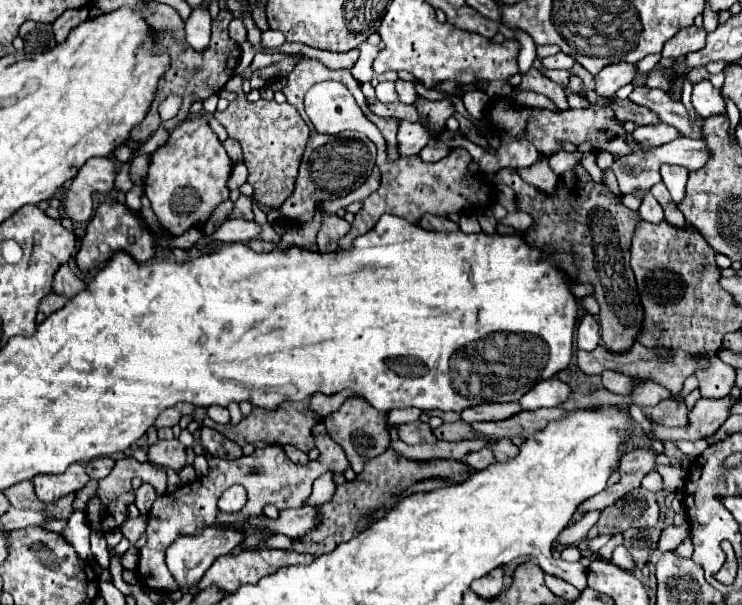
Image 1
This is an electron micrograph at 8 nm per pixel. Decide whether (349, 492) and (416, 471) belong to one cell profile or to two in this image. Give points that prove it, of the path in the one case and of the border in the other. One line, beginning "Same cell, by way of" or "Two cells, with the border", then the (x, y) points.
Same cell, by way of (359, 498)

